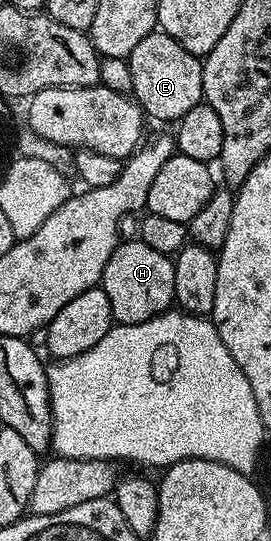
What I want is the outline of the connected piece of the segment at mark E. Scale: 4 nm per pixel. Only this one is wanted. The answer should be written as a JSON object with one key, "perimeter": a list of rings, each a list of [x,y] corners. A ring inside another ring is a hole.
{"perimeter":[[[155,30],[136,45],[128,58],[132,70],[132,96],[142,107],[143,113],[154,120],[182,119],[192,106],[203,103],[202,60],[193,56],[176,38],[167,32]]]}

